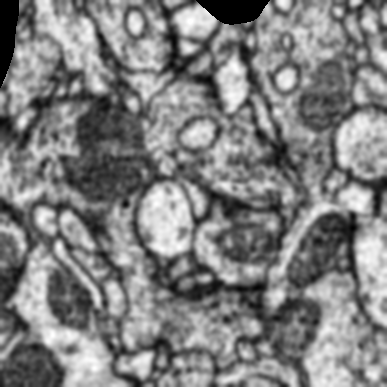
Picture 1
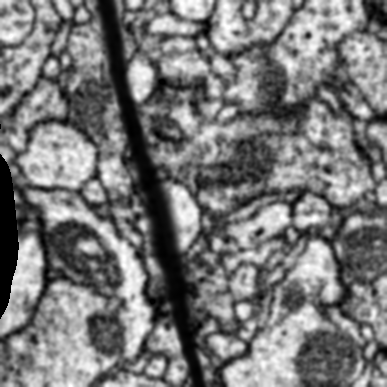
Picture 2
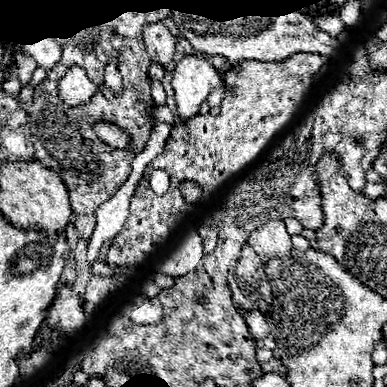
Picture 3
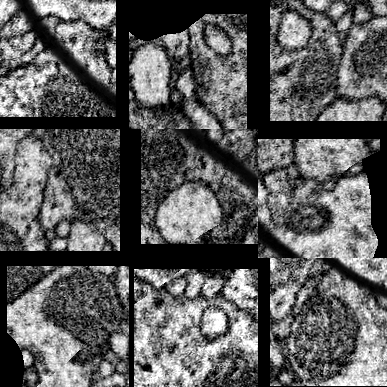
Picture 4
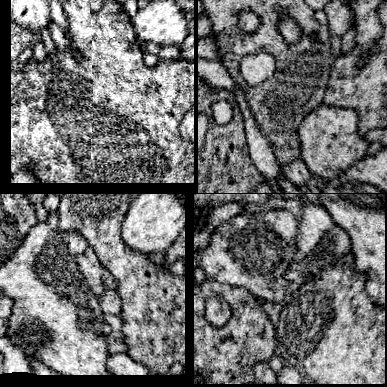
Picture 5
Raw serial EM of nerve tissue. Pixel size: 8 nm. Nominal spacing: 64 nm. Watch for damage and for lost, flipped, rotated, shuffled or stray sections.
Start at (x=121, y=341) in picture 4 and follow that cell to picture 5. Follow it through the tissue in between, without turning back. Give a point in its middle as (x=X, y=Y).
(x=109, y=303)

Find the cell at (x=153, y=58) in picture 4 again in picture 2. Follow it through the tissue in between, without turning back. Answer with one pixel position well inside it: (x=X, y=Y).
(x=192, y=2)

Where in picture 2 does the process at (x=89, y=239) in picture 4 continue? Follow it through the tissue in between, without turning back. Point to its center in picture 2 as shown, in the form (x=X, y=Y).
(x=268, y=225)

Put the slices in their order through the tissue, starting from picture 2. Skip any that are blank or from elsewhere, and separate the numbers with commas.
2, 1, 5, 3, 4

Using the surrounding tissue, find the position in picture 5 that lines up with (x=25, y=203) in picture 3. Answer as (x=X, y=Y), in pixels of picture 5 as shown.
(x=343, y=144)

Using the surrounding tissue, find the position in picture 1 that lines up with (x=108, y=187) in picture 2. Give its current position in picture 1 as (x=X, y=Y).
(x=323, y=177)

